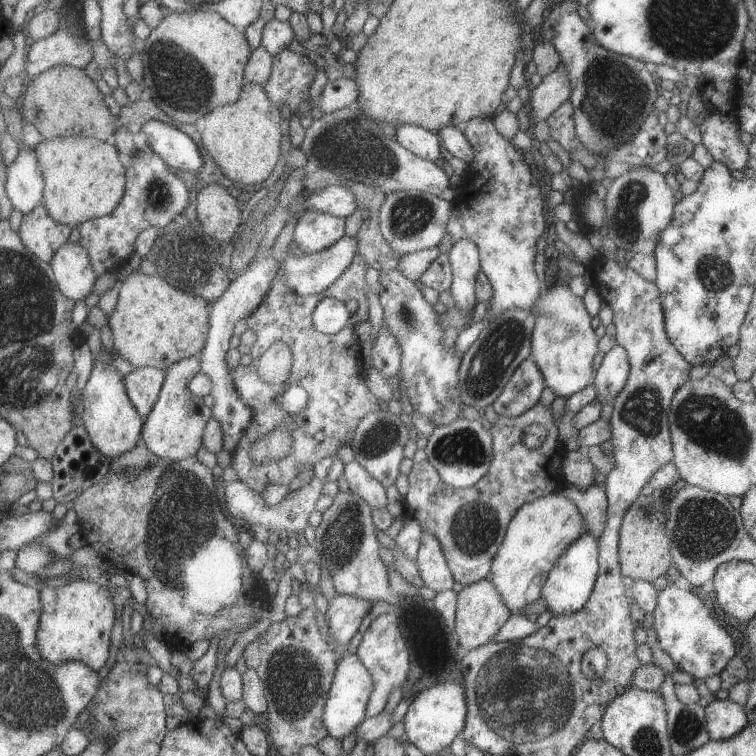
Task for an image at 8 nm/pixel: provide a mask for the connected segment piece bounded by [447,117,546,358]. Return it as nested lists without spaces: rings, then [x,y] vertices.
[[[472,118],[459,128],[474,148],[474,162],[468,165],[467,175],[456,189],[447,234],[453,244],[466,238],[478,246],[481,271],[492,286],[487,315],[459,331],[454,348],[462,358],[496,314],[512,308],[530,312],[536,306],[544,289],[536,274],[536,244],[546,230],[546,218],[539,179],[526,164],[524,152],[498,133],[493,118]]]

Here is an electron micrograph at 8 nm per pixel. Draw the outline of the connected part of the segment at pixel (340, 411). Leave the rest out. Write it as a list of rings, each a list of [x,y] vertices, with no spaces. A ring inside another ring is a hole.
[[[358,254],[354,260],[354,264],[350,269],[334,284],[330,286],[326,292],[316,296],[300,296],[298,292],[294,292],[288,286],[288,280],[284,274],[278,274],[274,282],[270,295],[264,300],[260,309],[247,319],[250,329],[258,332],[258,342],[252,348],[252,355],[254,362],[250,366],[243,366],[236,368],[232,372],[236,386],[244,402],[251,408],[256,410],[256,416],[252,422],[252,426],[247,430],[247,434],[242,438],[239,449],[233,454],[232,467],[237,472],[241,481],[246,482],[251,488],[254,488],[258,494],[262,494],[268,488],[269,484],[274,485],[292,485],[292,482],[298,478],[298,474],[302,472],[304,466],[312,466],[328,457],[336,457],[338,451],[343,446],[352,446],[356,440],[356,434],[359,431],[360,424],[363,423],[364,418],[370,412],[378,412],[381,400],[378,399],[375,392],[368,384],[367,370],[360,372],[360,360],[363,360],[364,347],[363,342],[356,333],[356,328],[365,321],[370,321],[372,318],[370,298],[370,284],[368,284],[368,268],[370,267],[368,260],[362,255]],[[326,297],[333,297],[340,301],[356,300],[360,308],[353,314],[350,324],[344,328],[342,332],[336,335],[326,335],[316,328],[315,313],[320,305],[320,302]],[[276,341],[284,341],[295,353],[295,366],[293,369],[293,376],[282,385],[272,385],[264,382],[258,370],[258,362],[260,358],[274,346]],[[280,426],[288,426],[292,430],[294,436],[294,446],[292,446],[292,454],[280,462],[270,462],[270,464],[258,464],[252,456],[254,446],[268,436],[272,430],[280,428]]]

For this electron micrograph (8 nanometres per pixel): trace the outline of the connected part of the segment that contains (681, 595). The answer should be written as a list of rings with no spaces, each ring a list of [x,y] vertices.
[[[670,581],[658,594],[653,616],[658,646],[668,653],[680,671],[691,674],[695,679],[721,675],[724,668],[736,657],[732,636],[712,618],[710,610],[692,590],[682,590]]]

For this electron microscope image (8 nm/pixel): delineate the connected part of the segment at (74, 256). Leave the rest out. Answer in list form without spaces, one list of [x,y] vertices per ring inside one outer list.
[[[79,242],[66,244],[51,263],[54,266],[60,289],[68,298],[86,300],[98,282],[88,248]]]

